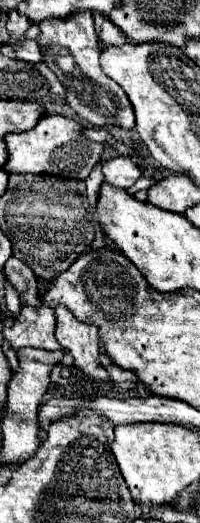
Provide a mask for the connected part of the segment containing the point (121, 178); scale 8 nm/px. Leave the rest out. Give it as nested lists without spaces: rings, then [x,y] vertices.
[[[118,156],[104,162],[102,172],[104,172],[104,182],[124,190],[130,188],[142,176],[142,168],[128,156]]]

